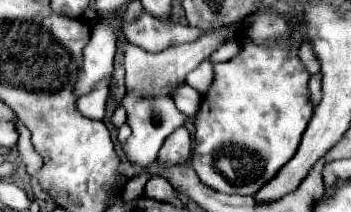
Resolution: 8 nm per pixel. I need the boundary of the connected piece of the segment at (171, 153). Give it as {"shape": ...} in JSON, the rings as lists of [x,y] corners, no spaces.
{"shape":[[[179,126],[175,134],[167,136],[159,150],[159,160],[167,164],[185,164],[193,152],[193,140],[185,126]]]}

